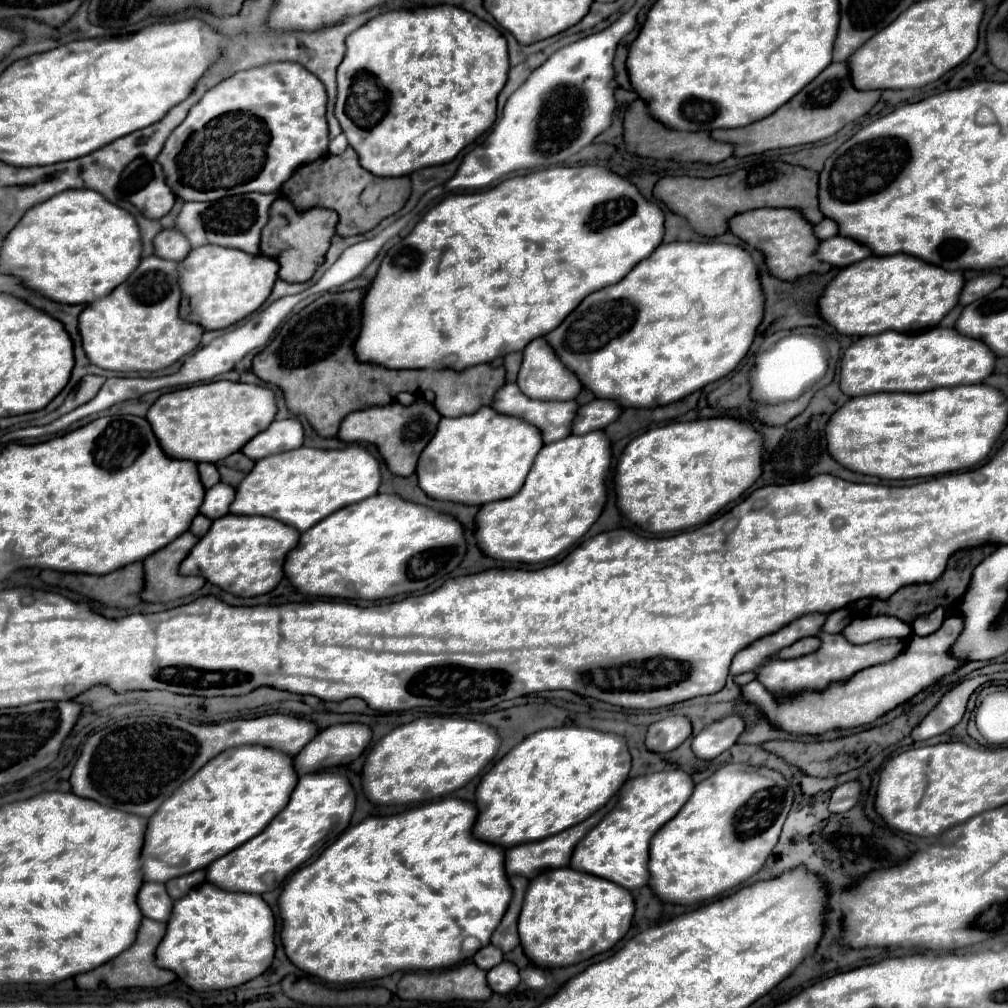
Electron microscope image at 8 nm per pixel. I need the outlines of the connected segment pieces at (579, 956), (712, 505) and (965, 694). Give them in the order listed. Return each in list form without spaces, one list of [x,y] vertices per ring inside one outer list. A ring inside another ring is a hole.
[[[570,867],[548,869],[530,879],[518,933],[524,953],[538,967],[566,967],[612,949],[630,929],[634,897],[622,885]]]
[[[712,417],[654,427],[632,439],[616,467],[616,497],[624,517],[648,533],[674,533],[706,523],[762,475],[764,435],[752,423]]]
[[[980,675],[980,677],[968,679],[968,681],[962,681],[956,687],[952,687],[948,693],[944,693],[944,697],[938,701],[938,705],[914,727],[914,731],[910,733],[912,739],[914,741],[926,741],[930,737],[942,735],[948,729],[952,729],[954,725],[958,725],[960,719],[964,717],[966,703],[968,703],[970,695],[984,681],[988,681],[988,677]]]

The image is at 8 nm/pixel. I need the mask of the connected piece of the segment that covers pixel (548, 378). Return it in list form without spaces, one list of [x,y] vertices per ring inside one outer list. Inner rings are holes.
[[[538,337],[538,339],[530,341],[528,349],[524,349],[524,361],[522,361],[516,383],[522,389],[522,393],[532,397],[532,399],[560,399],[560,401],[566,401],[566,399],[574,399],[582,389],[580,379],[574,377],[574,373],[560,361],[556,351],[550,347],[550,343],[544,337]]]

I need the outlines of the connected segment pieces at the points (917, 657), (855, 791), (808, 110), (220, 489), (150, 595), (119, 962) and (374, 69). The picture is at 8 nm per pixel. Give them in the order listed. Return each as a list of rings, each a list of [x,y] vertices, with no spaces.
[[[960,615],[946,617],[942,627],[936,633],[932,633],[932,637],[912,635],[908,639],[906,651],[900,653],[896,661],[888,661],[884,665],[860,671],[856,677],[852,677],[852,681],[846,681],[844,685],[832,685],[832,689],[824,689],[824,693],[804,693],[804,697],[800,697],[800,703],[778,703],[770,693],[764,693],[764,687],[758,681],[748,683],[746,693],[742,695],[748,701],[758,703],[766,713],[766,717],[776,727],[786,729],[790,733],[818,735],[828,729],[850,729],[864,723],[872,723],[886,711],[908,701],[912,695],[930,687],[940,677],[956,671],[962,665],[962,661],[948,655],[948,649],[960,635],[960,629],[962,629]]]
[[[858,779],[842,783],[840,787],[836,787],[832,791],[830,811],[832,813],[846,813],[846,811],[850,811],[854,805],[858,805],[860,795],[862,795],[862,783]]]
[[[846,61],[828,65],[814,81],[810,81],[796,97],[792,97],[788,103],[784,103],[776,113],[746,125],[738,129],[716,129],[712,131],[712,137],[718,141],[728,141],[734,145],[734,155],[754,155],[768,149],[782,149],[782,147],[794,147],[794,145],[806,145],[822,141],[834,133],[838,133],[844,125],[852,123],[854,119],[866,115],[876,101],[880,99],[882,91],[858,91],[852,85],[850,67]]]
[[[218,483],[214,485],[212,489],[206,491],[206,497],[204,497],[204,503],[200,507],[200,513],[210,517],[210,519],[218,519],[218,517],[224,517],[232,505],[236,497],[236,489],[230,487],[228,483]]]
[[[190,531],[176,537],[170,545],[156,551],[152,557],[144,559],[146,571],[146,593],[142,593],[144,601],[174,601],[178,597],[190,595],[198,591],[206,579],[204,577],[188,577],[180,575],[178,567],[190,549],[198,543],[198,537]]]
[[[144,919],[144,921],[142,921],[142,925],[140,925],[140,931],[138,931],[138,937],[136,937],[134,945],[132,945],[128,951],[124,951],[118,959],[112,959],[112,971],[110,971],[110,963],[106,963],[106,965],[102,965],[96,973],[94,973],[94,971],[90,971],[90,977],[94,977],[94,975],[96,975],[96,977],[100,977],[102,981],[106,981],[106,979],[110,979],[110,975],[112,975],[112,987],[114,987],[114,985],[160,987],[160,985],[166,985],[166,983],[174,981],[174,979],[176,979],[176,975],[174,975],[172,971],[168,971],[168,969],[158,967],[158,965],[156,965],[156,961],[154,961],[156,947],[158,947],[158,943],[162,941],[164,933],[166,933],[166,923],[158,923],[158,921]]]
[[[440,5],[440,7],[426,7],[416,11],[392,11],[382,13],[356,29],[346,39],[346,57],[338,65],[338,99],[334,105],[334,115],[340,121],[340,127],[348,139],[348,145],[358,153],[360,165],[370,171],[376,177],[402,177],[410,175],[418,169],[432,167],[432,165],[444,165],[450,163],[466,145],[470,145],[478,135],[482,135],[496,119],[496,97],[502,91],[504,83],[508,79],[508,51],[506,51],[506,39],[500,35],[498,29],[488,25],[486,21],[478,19],[476,15],[462,11],[452,5]]]

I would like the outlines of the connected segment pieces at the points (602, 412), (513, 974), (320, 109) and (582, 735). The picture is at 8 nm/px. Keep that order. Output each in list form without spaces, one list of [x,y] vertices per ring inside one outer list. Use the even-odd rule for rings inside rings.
[[[594,399],[592,403],[586,403],[578,409],[578,415],[572,423],[572,427],[574,427],[572,433],[584,435],[588,431],[604,429],[612,421],[616,421],[622,411],[624,411],[622,405],[612,399]]]
[[[502,961],[500,965],[496,965],[496,967],[492,967],[488,971],[488,985],[496,993],[508,993],[518,983],[520,983],[518,967],[514,963],[510,963],[510,961]]]
[[[272,63],[256,69],[240,71],[226,79],[216,89],[210,89],[188,113],[188,117],[170,133],[164,149],[158,155],[164,177],[172,193],[184,201],[216,201],[230,195],[242,193],[278,193],[282,183],[308,161],[320,159],[328,151],[328,129],[326,129],[326,91],[322,81],[306,71],[298,63]],[[230,115],[232,125],[226,137],[220,135],[218,127],[210,127],[220,117]]]
[[[556,727],[542,729],[520,745],[516,745],[508,755],[504,755],[480,781],[476,789],[476,807],[478,819],[474,825],[474,837],[484,839],[494,845],[512,847],[526,841],[540,841],[544,837],[556,835],[598,809],[602,809],[614,793],[624,785],[630,773],[630,751],[626,739],[616,733],[602,733],[586,727]]]

